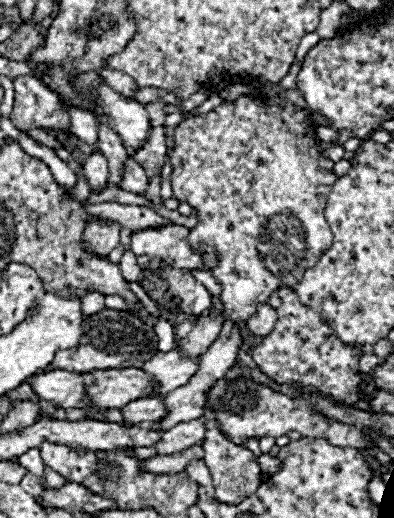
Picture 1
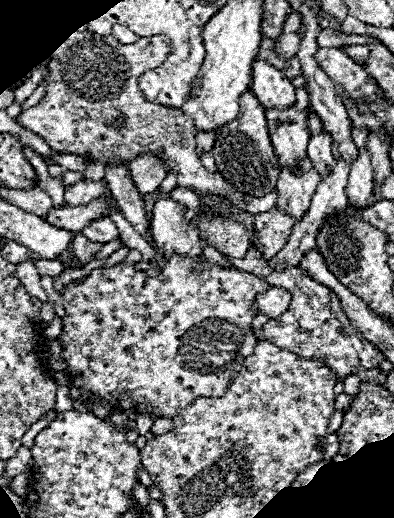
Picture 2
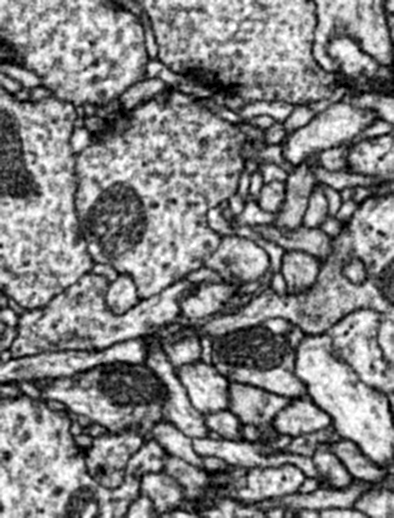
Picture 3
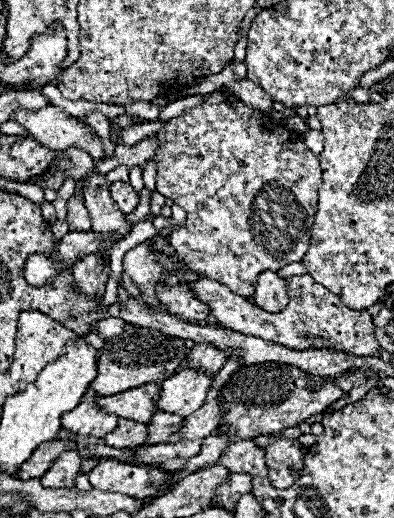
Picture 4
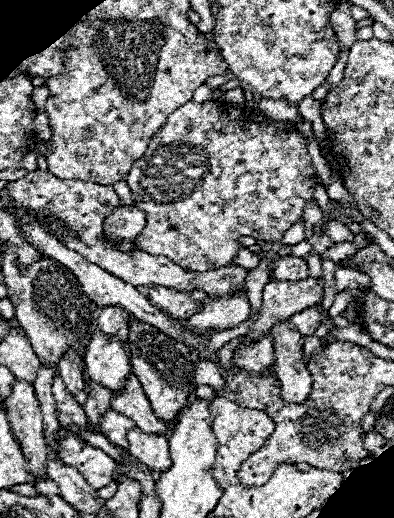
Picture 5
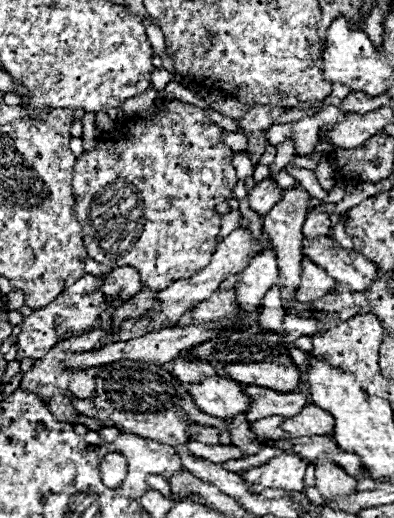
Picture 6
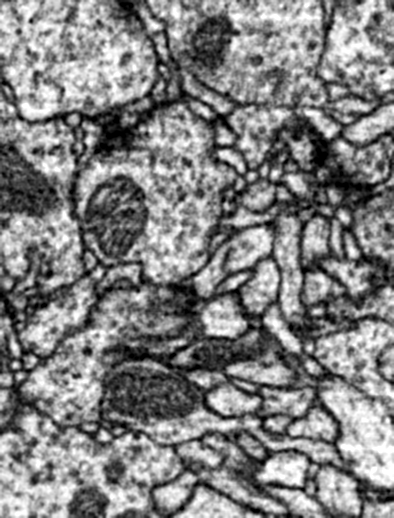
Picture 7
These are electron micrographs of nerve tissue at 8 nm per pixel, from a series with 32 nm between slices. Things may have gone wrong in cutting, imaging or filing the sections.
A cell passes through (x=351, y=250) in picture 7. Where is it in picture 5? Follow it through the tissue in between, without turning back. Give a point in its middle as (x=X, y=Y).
(x=311, y=343)

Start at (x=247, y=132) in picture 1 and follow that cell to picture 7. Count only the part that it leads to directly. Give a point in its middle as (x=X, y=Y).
(x=150, y=197)

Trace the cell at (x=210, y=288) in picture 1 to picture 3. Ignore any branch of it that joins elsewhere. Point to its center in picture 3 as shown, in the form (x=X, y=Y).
(x=201, y=275)

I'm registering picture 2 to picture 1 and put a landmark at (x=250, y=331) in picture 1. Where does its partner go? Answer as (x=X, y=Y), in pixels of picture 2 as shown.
(x=283, y=286)

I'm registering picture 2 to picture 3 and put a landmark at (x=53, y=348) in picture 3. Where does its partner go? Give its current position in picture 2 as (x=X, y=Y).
(x=352, y=328)

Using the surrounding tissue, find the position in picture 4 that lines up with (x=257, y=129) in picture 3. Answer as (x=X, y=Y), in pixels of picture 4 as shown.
(x=136, y=129)

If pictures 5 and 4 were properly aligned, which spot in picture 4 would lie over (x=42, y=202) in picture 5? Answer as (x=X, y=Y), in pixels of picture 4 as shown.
(x=342, y=336)

